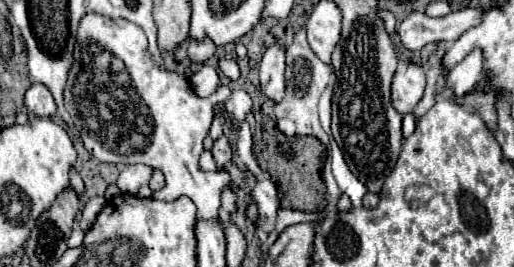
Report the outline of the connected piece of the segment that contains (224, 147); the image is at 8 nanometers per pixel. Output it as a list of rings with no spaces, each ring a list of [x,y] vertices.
[[[221,136],[215,144],[213,144],[213,158],[215,158],[215,164],[217,164],[217,172],[223,172],[225,170],[225,164],[231,160],[231,146],[229,146],[229,140],[227,136]]]

